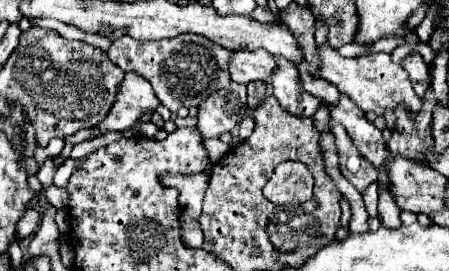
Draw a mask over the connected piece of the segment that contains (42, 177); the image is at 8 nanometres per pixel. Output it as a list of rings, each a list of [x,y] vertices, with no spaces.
[[[48,158],[40,167],[36,175],[38,181],[42,183],[42,187],[44,187],[44,189],[48,189],[50,185],[53,185],[53,177],[57,168],[54,164],[51,163],[53,163],[53,160],[51,158]]]

